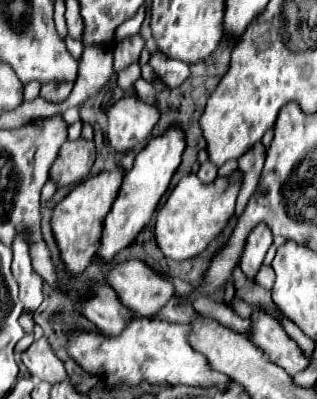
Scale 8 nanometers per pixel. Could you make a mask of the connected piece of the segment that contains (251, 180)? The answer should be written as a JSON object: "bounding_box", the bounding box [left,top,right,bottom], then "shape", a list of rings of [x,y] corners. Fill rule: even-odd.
{"bounding_box":[235,143,265,215],"shape":[[[261,143],[253,145],[253,149],[249,149],[247,153],[243,153],[239,157],[239,169],[243,171],[243,187],[237,197],[237,211],[235,211],[237,215],[243,213],[249,197],[253,195],[253,191],[259,183],[259,177],[263,171],[263,161],[265,161],[265,147]]]}

